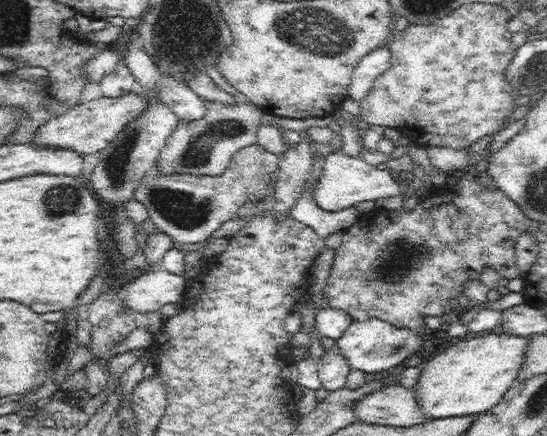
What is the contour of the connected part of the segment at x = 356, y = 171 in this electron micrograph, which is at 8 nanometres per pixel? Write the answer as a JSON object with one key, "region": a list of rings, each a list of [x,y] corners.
{"region":[[[332,152],[326,156],[323,162],[323,171],[315,182],[313,189],[309,188],[313,199],[320,209],[338,212],[363,200],[378,200],[400,194],[399,190],[404,187],[404,182],[392,178],[390,170],[380,170],[364,161],[362,155],[351,155],[350,153]]]}

